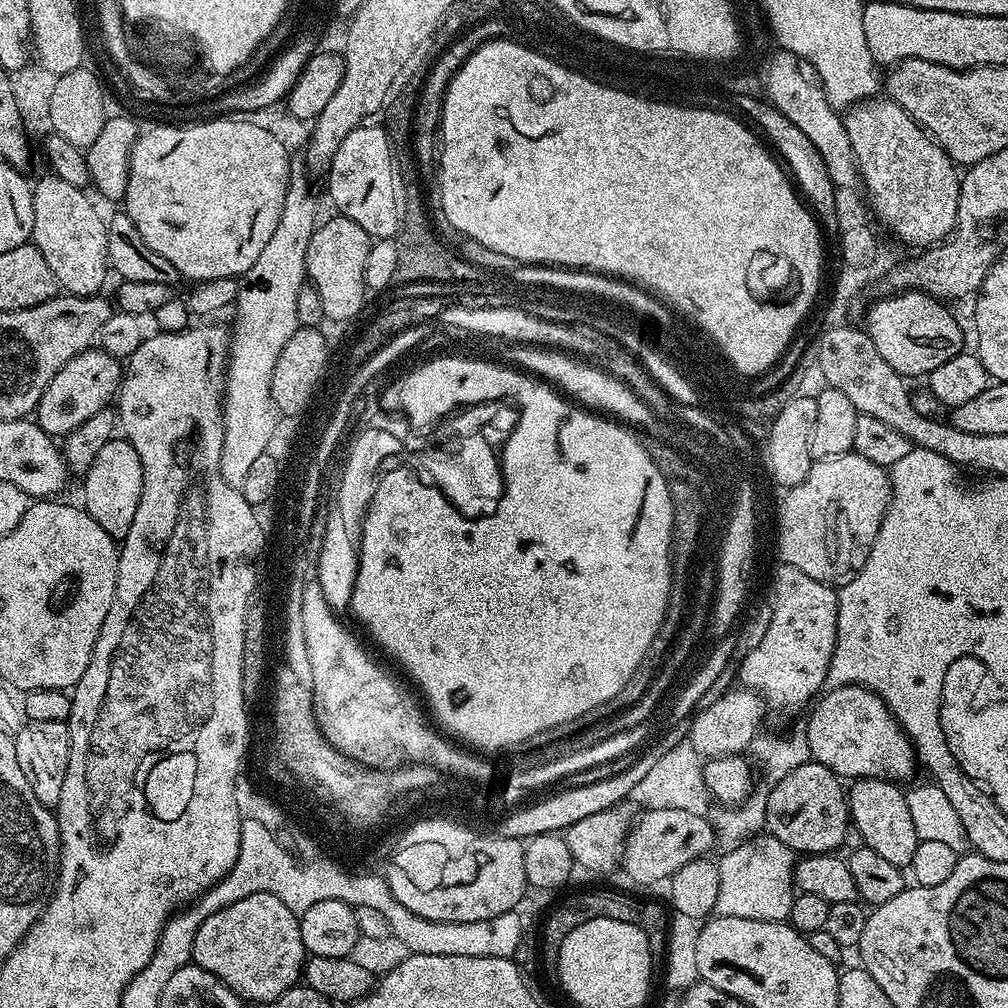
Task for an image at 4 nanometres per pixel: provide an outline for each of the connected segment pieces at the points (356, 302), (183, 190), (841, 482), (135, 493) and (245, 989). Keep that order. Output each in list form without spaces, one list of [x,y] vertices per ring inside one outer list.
[[[339,214],[333,215],[333,220],[321,223],[314,230],[310,238],[310,246],[306,250],[306,276],[312,285],[318,290],[318,298],[322,298],[322,310],[325,317],[331,320],[352,320],[364,308],[364,279],[366,278],[366,258],[370,255],[370,246],[374,243],[358,222],[350,222],[350,218]]]
[[[217,118],[203,122],[181,124],[157,123],[154,128],[148,128],[137,135],[132,153],[130,154],[130,170],[126,182],[126,194],[122,201],[123,211],[127,212],[130,222],[138,226],[138,234],[146,241],[150,250],[162,254],[162,258],[170,261],[170,266],[178,270],[181,277],[188,282],[213,280],[214,278],[226,278],[227,276],[243,277],[258,262],[258,254],[262,254],[266,242],[270,242],[270,234],[274,234],[274,226],[278,226],[278,218],[282,218],[282,210],[288,193],[288,152],[284,144],[268,128],[255,124],[252,118]]]
[[[850,451],[815,461],[810,474],[783,495],[784,501],[776,516],[781,529],[774,536],[774,548],[783,553],[786,564],[802,570],[802,574],[810,574],[810,578],[835,585],[836,580],[844,582],[855,576],[866,562],[870,546],[874,546],[874,538],[878,538],[878,526],[882,526],[882,518],[892,501],[892,482],[885,468]]]
[[[113,438],[98,450],[98,458],[90,466],[90,470],[83,473],[84,480],[84,511],[106,530],[106,534],[113,536],[116,541],[123,541],[124,535],[130,530],[130,522],[134,522],[134,513],[138,510],[138,502],[142,498],[142,462],[138,458],[138,450],[130,446],[130,442],[123,438]]]
[[[250,894],[250,898],[242,898],[242,902],[234,902],[210,914],[206,922],[198,926],[198,934],[194,934],[192,963],[216,975],[244,1002],[253,1000],[256,1004],[271,1005],[301,979],[304,970],[306,953],[302,942],[300,917],[289,910],[286,902],[274,898],[274,894]]]

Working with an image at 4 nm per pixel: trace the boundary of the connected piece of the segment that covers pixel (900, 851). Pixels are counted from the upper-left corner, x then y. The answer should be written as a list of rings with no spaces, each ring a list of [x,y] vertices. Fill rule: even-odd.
[[[865,776],[849,785],[846,799],[851,825],[862,838],[861,843],[904,870],[910,866],[921,840],[911,819],[907,795],[899,788],[901,787],[891,780]]]

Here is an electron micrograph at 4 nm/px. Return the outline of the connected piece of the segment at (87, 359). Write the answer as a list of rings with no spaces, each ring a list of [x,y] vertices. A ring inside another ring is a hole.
[[[99,346],[90,347],[70,358],[70,362],[66,362],[66,366],[62,366],[62,370],[50,378],[50,386],[46,386],[42,394],[34,419],[49,436],[63,438],[82,426],[86,418],[94,418],[94,414],[113,403],[114,397],[119,393],[121,379],[121,361]]]

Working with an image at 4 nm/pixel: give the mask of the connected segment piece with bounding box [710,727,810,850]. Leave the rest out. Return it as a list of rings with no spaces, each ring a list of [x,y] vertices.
[[[803,727],[794,729],[785,740],[780,736],[772,736],[769,740],[757,739],[754,744],[754,752],[761,756],[760,764],[764,767],[766,784],[757,783],[753,787],[750,797],[739,805],[741,808],[737,812],[728,812],[732,810],[720,806],[717,807],[717,812],[711,813],[710,816],[719,847],[724,850],[737,848],[742,842],[752,839],[753,836],[759,836],[765,831],[764,811],[768,796],[772,793],[772,785],[778,783],[782,778],[786,778],[786,774],[790,774],[790,770],[798,770],[800,764],[807,764],[810,760],[806,732]]]

